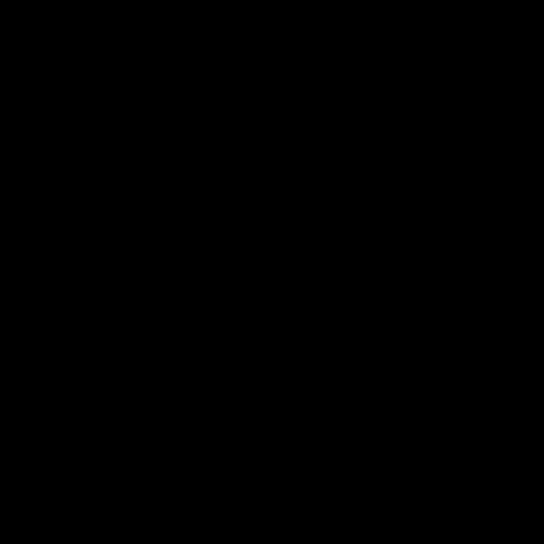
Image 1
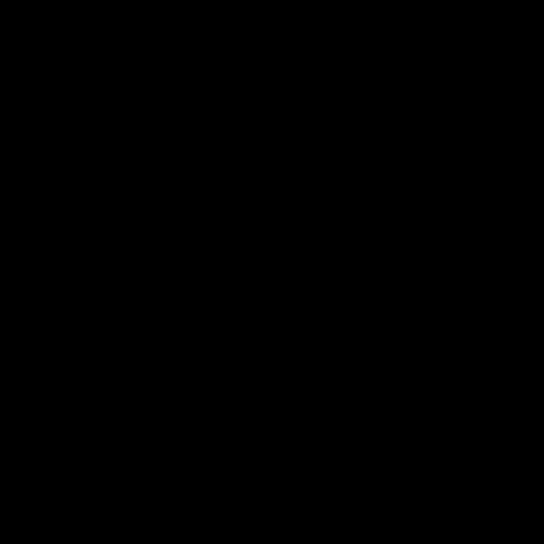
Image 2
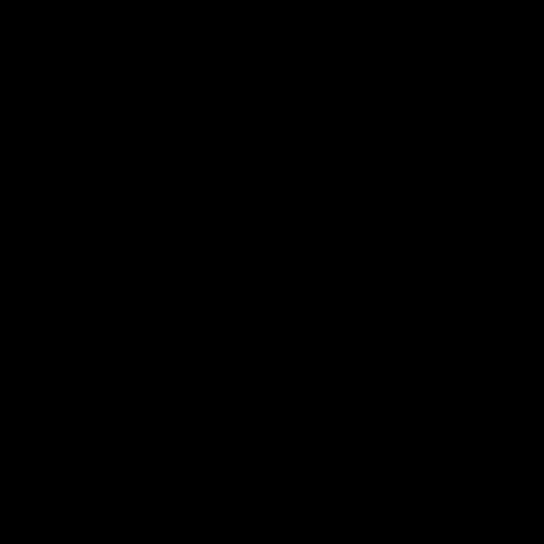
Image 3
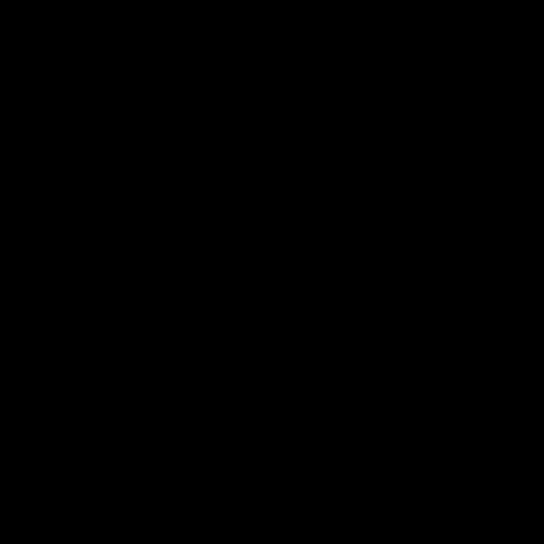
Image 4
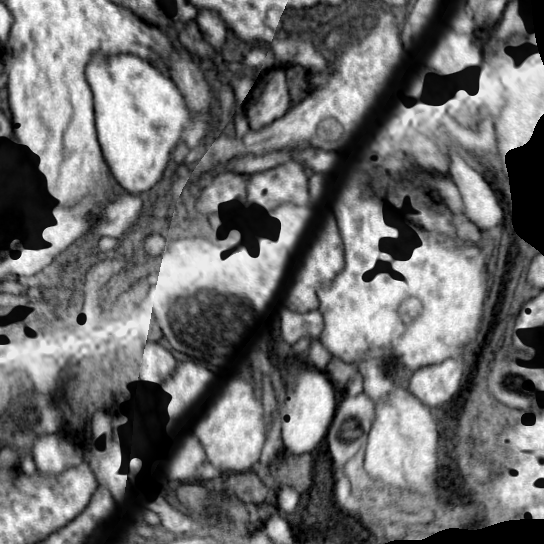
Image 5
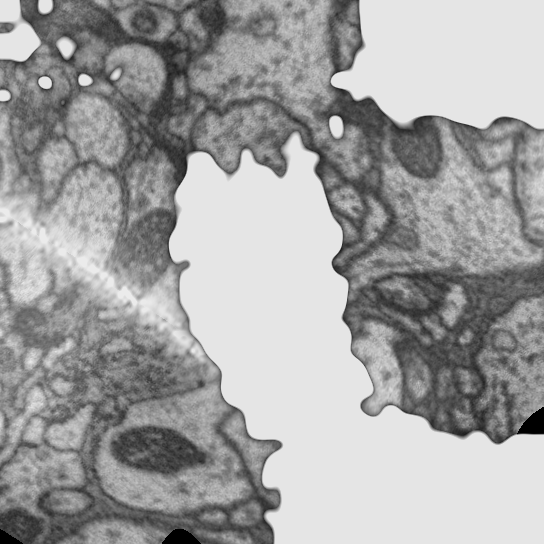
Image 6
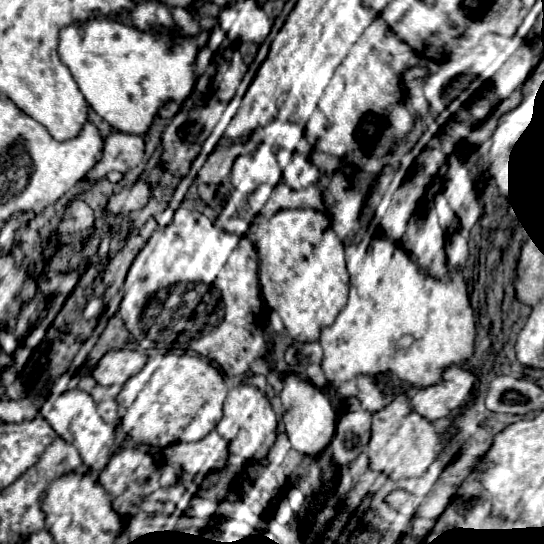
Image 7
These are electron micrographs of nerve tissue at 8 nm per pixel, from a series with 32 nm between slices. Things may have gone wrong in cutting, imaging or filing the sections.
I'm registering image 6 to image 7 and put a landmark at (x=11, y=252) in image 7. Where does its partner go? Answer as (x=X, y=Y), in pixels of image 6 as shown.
(x=90, y=406)

